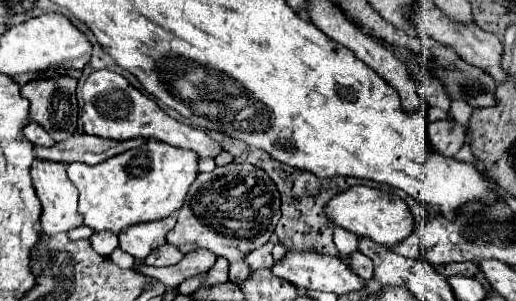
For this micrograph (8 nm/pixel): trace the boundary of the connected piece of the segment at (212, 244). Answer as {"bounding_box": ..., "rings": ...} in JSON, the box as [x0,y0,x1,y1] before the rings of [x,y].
{"bounding_box":[166,162,280,284],"rings":[[[232,162],[228,166],[216,166],[212,172],[198,174],[198,178],[194,180],[194,184],[186,194],[186,202],[182,204],[182,210],[178,210],[176,226],[166,234],[166,242],[176,246],[182,254],[188,254],[198,248],[206,248],[216,256],[226,258],[230,262],[230,280],[240,284],[250,276],[250,268],[244,262],[246,254],[264,246],[270,240],[278,224],[278,218],[280,218],[280,192],[276,184],[270,180],[270,176],[252,164]]]}

